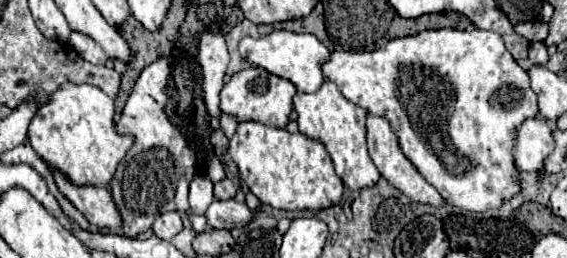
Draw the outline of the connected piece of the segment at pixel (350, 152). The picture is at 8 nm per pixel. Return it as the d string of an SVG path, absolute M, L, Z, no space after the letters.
M326 81L316 93L296 93L294 109L298 113L300 133L320 141L332 157L336 175L350 189L374 187L380 179L376 165L372 163L366 149L366 111L350 103L336 87L336 83Z

